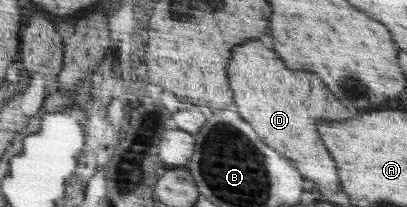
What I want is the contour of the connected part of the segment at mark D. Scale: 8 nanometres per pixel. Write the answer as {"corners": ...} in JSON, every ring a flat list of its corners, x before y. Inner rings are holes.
{"corners":[[273,39,251,40,243,48,235,48,235,60,231,60,231,88,235,88,237,112,243,112,243,120,251,120,259,128,259,136,271,144,277,152,295,162,303,176,323,188,337,190,337,168,321,138,315,124,319,120,345,120,349,110,327,90,327,86,311,72,287,70,283,60,273,52],[285,80,285,82,275,82]]}

